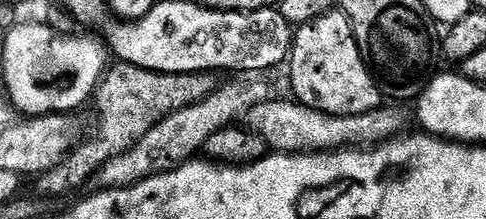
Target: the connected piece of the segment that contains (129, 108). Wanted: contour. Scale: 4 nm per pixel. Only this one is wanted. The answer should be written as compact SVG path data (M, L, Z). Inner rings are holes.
M117 63L102 76L97 86L97 130L86 136L53 169L36 178L37 189L49 197L61 197L73 193L92 182L97 173L116 156L136 147L149 132L171 113L177 113L189 105L200 105L218 88L212 72L157 73L138 65ZM89 137L89 138L88 138Z

